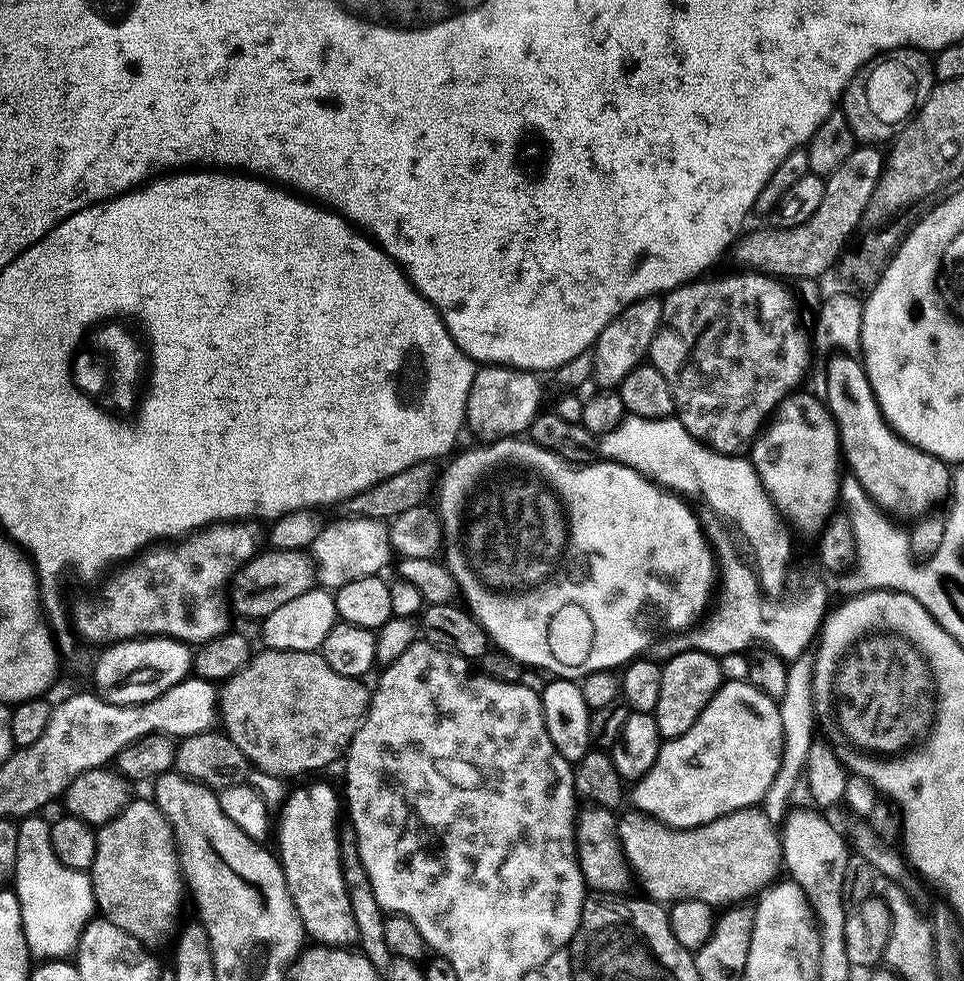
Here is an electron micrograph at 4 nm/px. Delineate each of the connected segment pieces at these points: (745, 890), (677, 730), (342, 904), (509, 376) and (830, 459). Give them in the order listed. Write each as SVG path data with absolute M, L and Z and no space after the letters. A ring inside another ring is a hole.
M759 807L743 808L738 812L732 812L728 816L718 818L709 824L703 824L697 828L670 828L666 824L653 820L650 816L645 816L635 810L629 810L623 817L619 817L616 826L616 835L620 838L620 847L624 850L624 858L628 862L628 866L633 877L640 879L640 884L644 887L643 895L649 900L657 902L675 902L678 900L697 900L698 902L706 902L713 906L732 906L737 902L744 902L747 896L755 897L757 893L767 889L769 885L777 879L776 871L782 868L782 840L774 829L773 821L764 815Z
M685 651L662 664L662 690L658 693L658 706L654 715L664 740L686 734L686 730L690 730L690 726L698 722L698 714L706 710L710 698L714 698L722 683L720 661L717 657L704 652Z
M316 780L313 784L304 784L287 793L287 797L279 809L280 825L275 825L274 840L280 847L278 859L280 867L284 869L286 886L292 895L294 906L300 915L300 921L304 923L305 933L312 936L320 946L352 946L359 941L358 924L354 920L354 910L351 909L350 894L347 892L344 881L343 862L341 860L340 812L342 816L342 796L328 784Z
M502 364L477 367L464 411L467 431L472 431L480 442L506 440L527 433L533 418L542 408L540 380L537 373L523 368L510 368Z
M804 391L784 397L780 404L784 407L784 416L779 419L772 416L767 427L752 441L750 461L778 509L788 511L808 528L819 529L840 494L842 453L836 423L825 401L815 400Z

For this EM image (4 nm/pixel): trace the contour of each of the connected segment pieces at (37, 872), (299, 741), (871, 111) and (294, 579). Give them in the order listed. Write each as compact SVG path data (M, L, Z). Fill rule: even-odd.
M33 814L31 816L25 816L19 821L18 824L18 854L16 855L16 871L14 873L14 891L18 902L22 906L22 926L24 927L24 933L26 934L26 942L28 948L33 954L33 957L43 958L44 960L58 960L61 958L68 958L73 955L80 941L80 935L84 932L84 927L88 925L88 921L93 919L94 913L97 911L96 899L92 893L92 877L88 872L79 872L73 868L67 868L62 866L62 862L58 862L58 858L54 854L54 846L50 842L50 834L52 833L52 825L46 819L43 820L43 815Z
M268 648L253 655L248 665L238 674L223 681L218 694L218 712L226 734L242 750L249 765L266 774L288 778L303 772L316 772L347 753L352 739L368 717L372 692L363 679L338 674L319 652L278 650Z
M893 48L864 65L856 75L855 81L848 86L846 111L849 117L868 115L880 124L903 125L917 111L918 105L931 94L934 87L934 64L929 53L918 48Z
M275 550L261 551L252 557L248 563L242 565L230 581L230 592L232 588L232 608L240 616L248 620L263 621L264 617L274 614L278 606L298 598L298 594L306 594L317 583L316 573L312 562L304 552L278 552Z

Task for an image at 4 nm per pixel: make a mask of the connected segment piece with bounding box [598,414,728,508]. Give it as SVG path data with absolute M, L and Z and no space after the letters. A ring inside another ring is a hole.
M625 415L623 422L614 426L614 430L599 437L598 452L605 461L633 468L669 490L680 494L697 491L712 505L719 508L726 506L725 457L728 453L716 452L701 440L695 440L678 418L655 420Z

